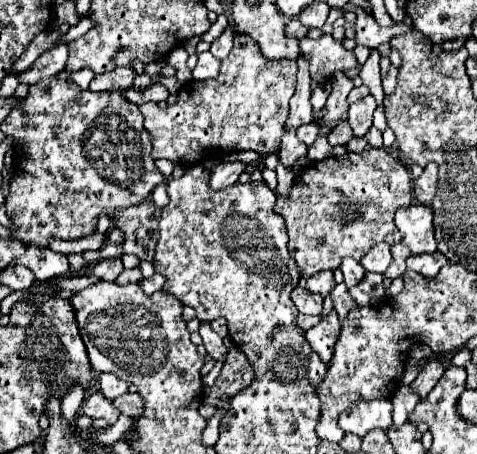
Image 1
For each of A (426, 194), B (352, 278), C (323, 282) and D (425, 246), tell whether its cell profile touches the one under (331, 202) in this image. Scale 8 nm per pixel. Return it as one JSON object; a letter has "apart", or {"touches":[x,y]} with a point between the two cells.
{"A":{"touches":[412,191]},"B":{"touches":[349,257]},"C":{"touches":[317,272]},"D":{"touches":[394,221]}}

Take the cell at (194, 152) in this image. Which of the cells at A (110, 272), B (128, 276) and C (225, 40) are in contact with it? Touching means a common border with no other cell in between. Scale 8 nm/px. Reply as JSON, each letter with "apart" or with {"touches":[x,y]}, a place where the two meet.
{"A":"apart","B":"apart","C":{"touches":[231,48]}}

